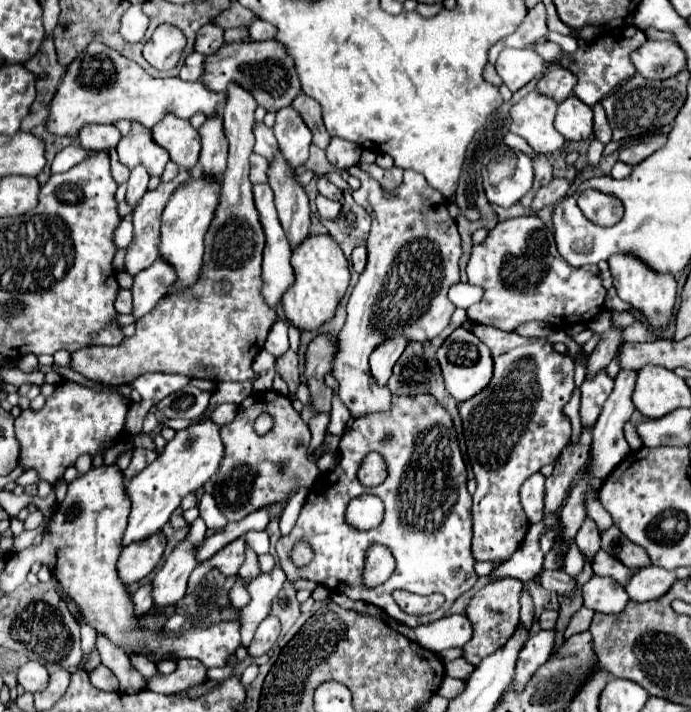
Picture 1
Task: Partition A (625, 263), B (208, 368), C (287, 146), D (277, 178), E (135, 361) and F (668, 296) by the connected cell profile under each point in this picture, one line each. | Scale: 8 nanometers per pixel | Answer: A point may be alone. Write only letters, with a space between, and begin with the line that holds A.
A F
B E
C
D

